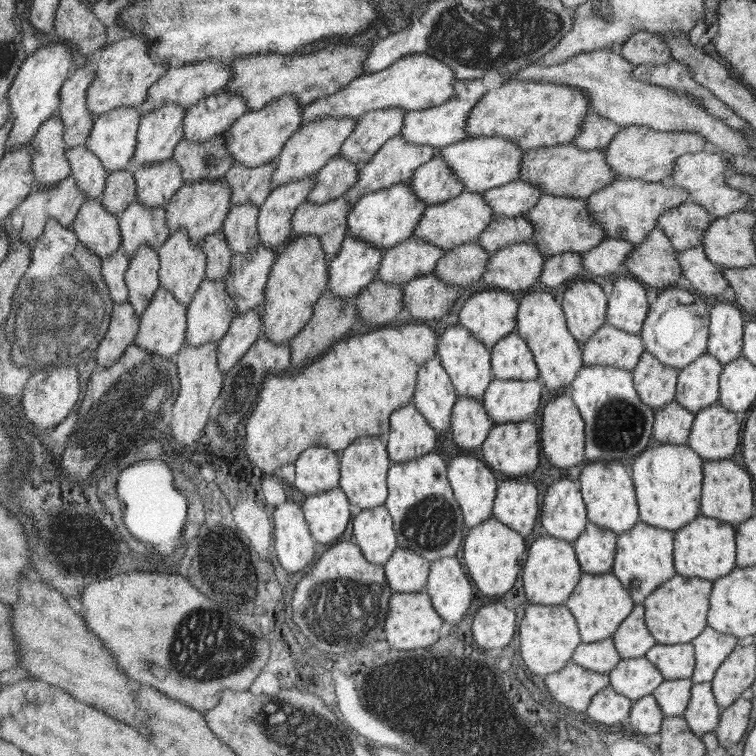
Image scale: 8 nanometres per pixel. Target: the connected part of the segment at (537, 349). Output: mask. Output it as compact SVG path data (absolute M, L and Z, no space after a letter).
M530 291L520 300L516 333L527 342L539 364L540 381L550 391L567 387L579 375L582 368L582 354L575 335L567 326L567 317L563 305L558 304L554 295L548 292Z

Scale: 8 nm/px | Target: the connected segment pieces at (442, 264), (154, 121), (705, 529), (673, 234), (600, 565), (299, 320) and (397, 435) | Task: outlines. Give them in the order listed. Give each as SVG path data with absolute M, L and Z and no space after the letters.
M478 240L446 251L436 265L434 274L447 285L468 288L474 281L483 278L484 271L491 261L492 253L485 251Z
M167 102L144 113L139 125L137 149L132 163L138 170L144 164L172 159L175 146L184 138L187 108L175 102Z
M702 514L673 533L675 534L675 567L678 576L715 581L732 572L737 566L735 529L731 523L724 523L717 518L705 517Z
M687 201L661 214L657 227L665 230L673 242L673 247L680 252L688 248L700 247L706 229L713 219L704 207Z
M588 523L574 541L574 550L583 571L591 575L602 575L614 568L614 550L618 548L614 531L594 523Z
M314 235L294 236L281 247L276 265L267 282L265 302L262 304L262 332L274 344L293 339L313 317L317 301L329 284L329 263L321 238Z
M414 401L391 414L391 430L388 436L388 450L393 461L408 462L423 457L436 446L436 430L420 414Z

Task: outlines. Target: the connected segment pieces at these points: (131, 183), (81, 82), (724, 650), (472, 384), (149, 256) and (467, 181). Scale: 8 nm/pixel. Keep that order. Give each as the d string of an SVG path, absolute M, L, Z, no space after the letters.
M118 171L107 175L100 201L105 209L118 216L130 203L137 200L135 176Z
M86 65L75 69L61 89L61 103L57 109L63 120L67 148L84 145L95 126L95 117L87 105L87 90L95 80L95 72Z
M711 626L704 629L696 640L692 642L696 647L697 661L691 681L694 684L711 682L718 667L738 646L738 640L739 638L731 634L718 632Z
M460 323L449 326L438 340L437 355L447 368L448 374L454 383L460 396L470 398L483 398L488 385L492 382L492 368L490 368L490 352L486 350L486 344L471 333Z
M142 245L130 258L125 274L125 283L129 290L127 300L132 303L138 315L151 304L161 286L160 268L158 250L150 245Z
M470 137L442 148L435 148L433 156L441 156L464 183L465 190L484 193L488 189L508 185L521 176L523 150L516 141L502 137Z

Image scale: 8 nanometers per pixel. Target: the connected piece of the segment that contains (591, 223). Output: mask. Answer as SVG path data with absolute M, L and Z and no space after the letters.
M542 194L536 206L529 208L524 216L533 224L533 243L539 246L546 259L567 252L588 252L607 238L605 230L591 215L585 199Z

